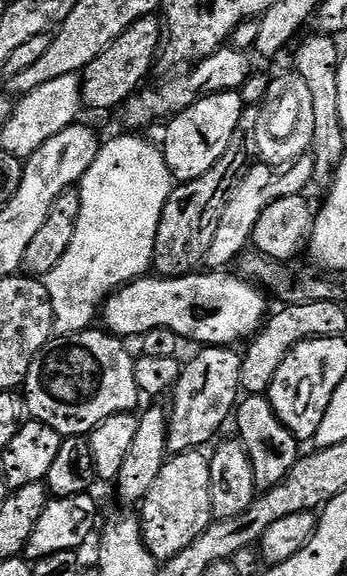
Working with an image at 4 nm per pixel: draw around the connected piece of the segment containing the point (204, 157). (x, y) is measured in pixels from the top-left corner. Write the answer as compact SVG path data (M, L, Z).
M240 93L212 94L200 98L195 105L176 115L168 123L169 131L165 134L163 153L169 171L178 183L190 182L215 168L215 164L229 151L231 136L235 136L235 128L245 111Z

